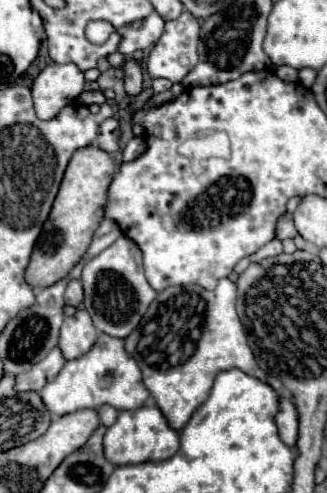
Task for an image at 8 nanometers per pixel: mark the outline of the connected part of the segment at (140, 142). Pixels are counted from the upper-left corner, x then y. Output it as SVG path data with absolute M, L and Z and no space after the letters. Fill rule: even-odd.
M134 137L134 139L126 145L126 149L124 149L124 161L134 161L134 159L140 157L144 151L146 151L146 141L144 141L144 137Z

